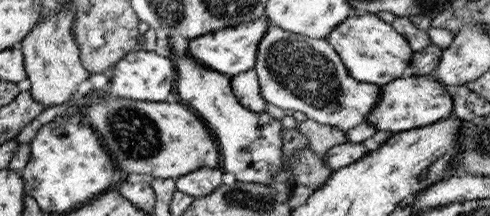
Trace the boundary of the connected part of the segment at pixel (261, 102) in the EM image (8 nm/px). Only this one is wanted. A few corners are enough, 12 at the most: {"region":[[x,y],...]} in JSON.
{"region":[[253,69],[230,78],[239,103],[259,113],[266,107]]}

